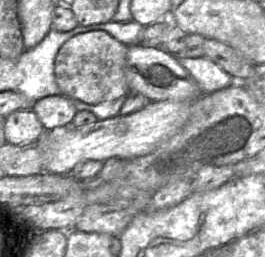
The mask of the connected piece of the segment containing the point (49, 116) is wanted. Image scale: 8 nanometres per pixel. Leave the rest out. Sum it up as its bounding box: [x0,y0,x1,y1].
[32,94,78,130]

